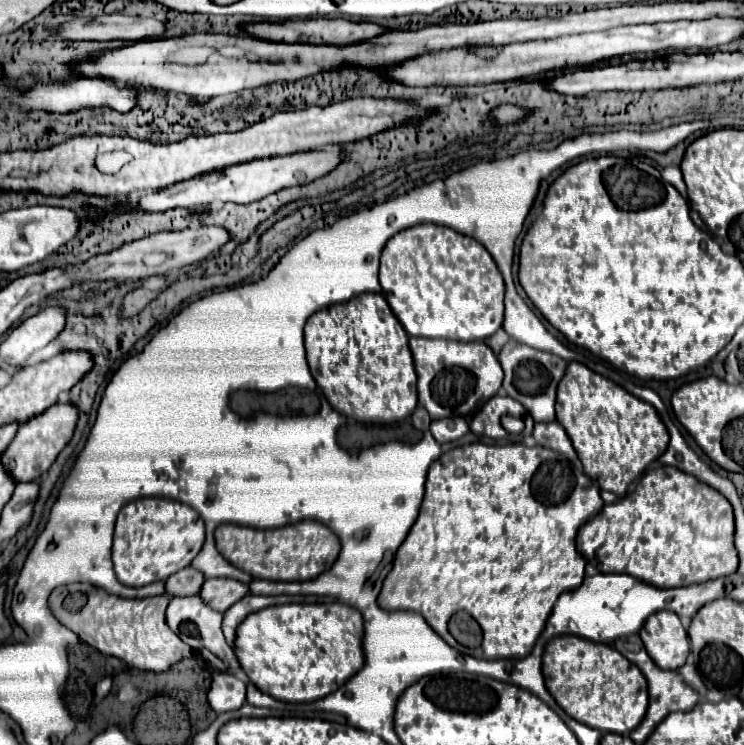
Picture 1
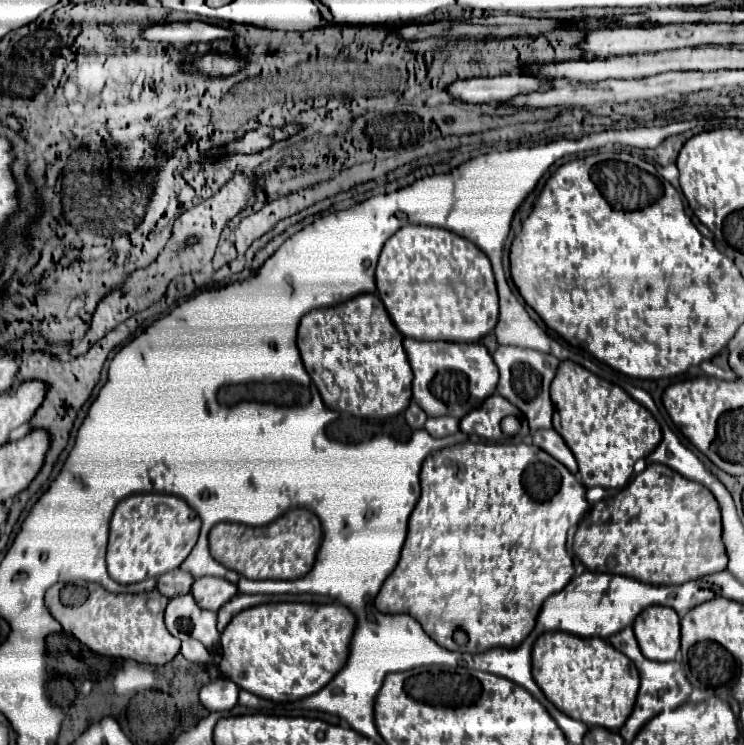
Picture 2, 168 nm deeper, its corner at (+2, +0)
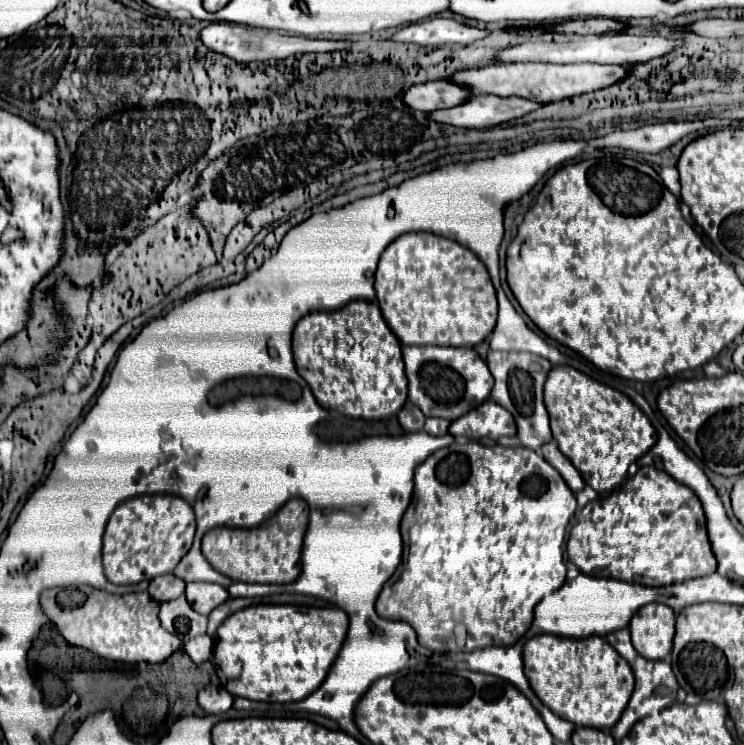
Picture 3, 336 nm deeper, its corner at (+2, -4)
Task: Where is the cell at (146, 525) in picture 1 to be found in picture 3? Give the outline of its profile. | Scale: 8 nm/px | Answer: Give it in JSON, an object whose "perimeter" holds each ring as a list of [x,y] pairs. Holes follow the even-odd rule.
{"perimeter":[[[140,495],[126,499],[116,507],[104,531],[104,575],[116,585],[126,585],[172,573],[192,547],[194,531],[194,511],[182,497]]]}

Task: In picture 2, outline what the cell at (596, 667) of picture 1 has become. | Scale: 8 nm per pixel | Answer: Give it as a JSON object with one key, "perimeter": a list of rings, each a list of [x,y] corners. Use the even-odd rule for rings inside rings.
{"perimeter":[[[546,631],[538,637],[532,649],[532,675],[562,713],[588,727],[604,729],[620,729],[626,723],[630,709],[634,709],[640,681],[636,665],[608,641],[598,637],[582,639],[562,631]]]}

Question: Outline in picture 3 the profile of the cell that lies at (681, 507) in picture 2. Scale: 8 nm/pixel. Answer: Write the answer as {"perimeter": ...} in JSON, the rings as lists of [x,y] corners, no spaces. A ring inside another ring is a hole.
{"perimeter":[[[640,467],[638,473],[628,477],[620,489],[586,503],[586,507],[576,513],[576,523],[570,529],[566,551],[570,563],[586,575],[612,577],[646,587],[666,587],[716,571],[716,559],[706,535],[706,517],[698,497],[692,489],[674,481],[668,473],[656,467]]]}

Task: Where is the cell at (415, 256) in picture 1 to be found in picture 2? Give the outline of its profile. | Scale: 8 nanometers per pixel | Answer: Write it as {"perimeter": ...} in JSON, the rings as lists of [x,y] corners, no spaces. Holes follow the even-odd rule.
{"perimeter":[[[422,225],[398,229],[380,253],[374,277],[390,319],[406,337],[480,341],[498,323],[498,293],[488,257],[452,231]]]}

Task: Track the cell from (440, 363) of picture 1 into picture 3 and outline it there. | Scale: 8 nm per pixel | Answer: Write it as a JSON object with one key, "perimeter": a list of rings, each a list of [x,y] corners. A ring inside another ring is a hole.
{"perimeter":[[[404,345],[402,357],[406,365],[406,377],[408,377],[408,399],[416,407],[420,407],[420,411],[426,417],[442,417],[442,419],[454,421],[462,417],[464,413],[468,413],[468,405],[472,405],[474,409],[476,405],[480,405],[482,401],[490,397],[494,377],[490,369],[486,367],[486,363],[478,357],[478,353],[472,347],[454,349],[454,347],[438,347],[438,345]]]}

